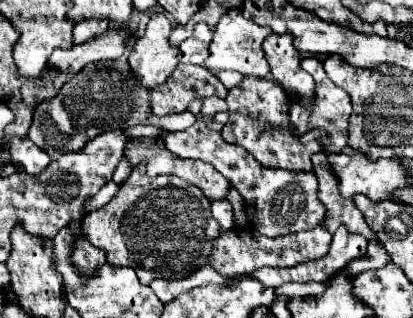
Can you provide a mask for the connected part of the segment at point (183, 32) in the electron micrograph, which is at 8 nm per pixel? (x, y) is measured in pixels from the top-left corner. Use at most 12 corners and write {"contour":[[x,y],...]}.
{"contour":[[194,20],[186,26],[174,28],[170,44],[178,46],[190,36]]}

